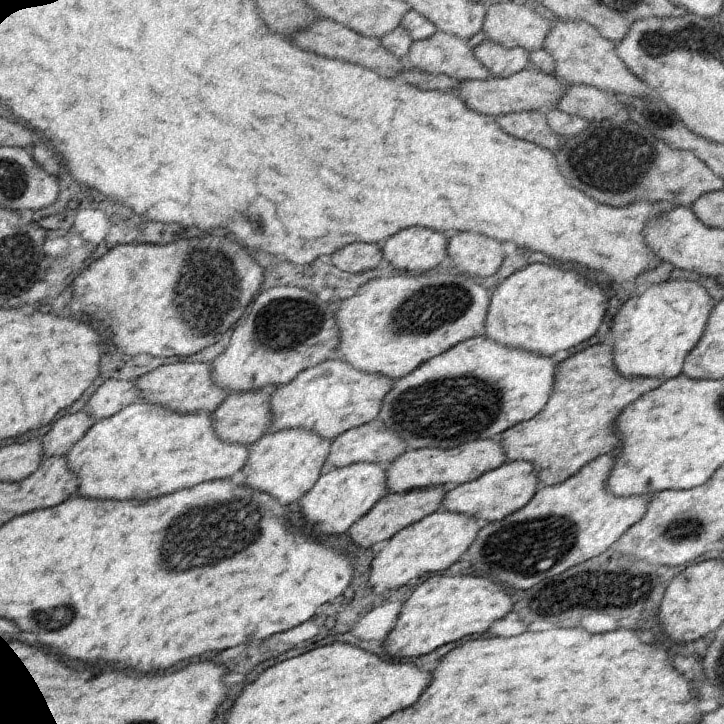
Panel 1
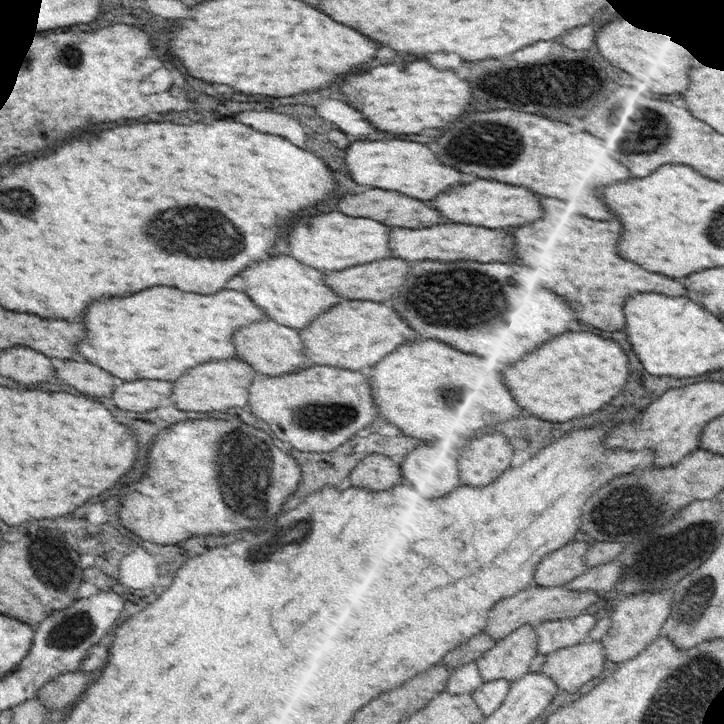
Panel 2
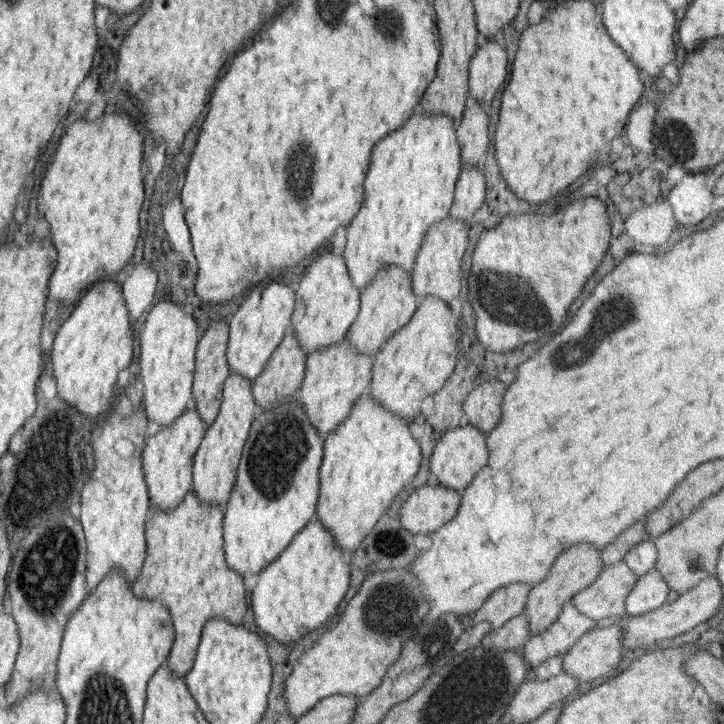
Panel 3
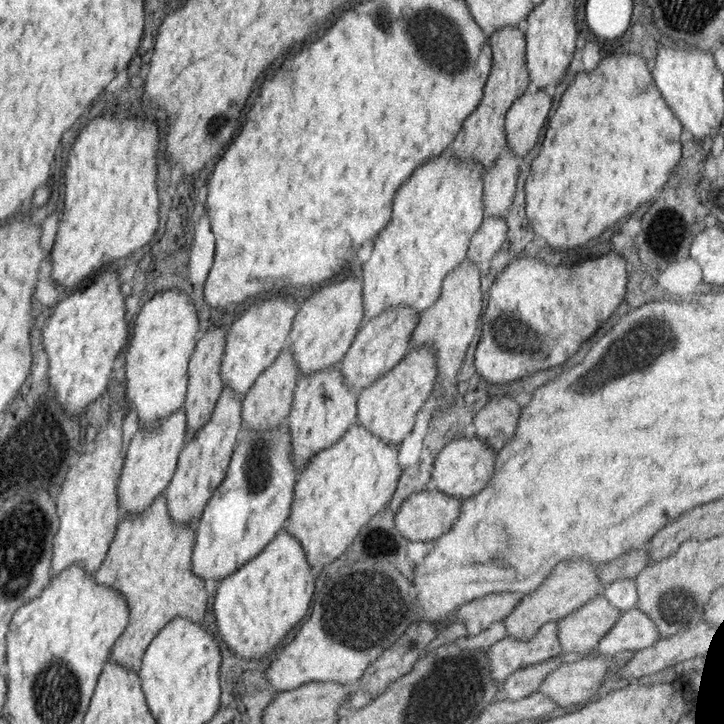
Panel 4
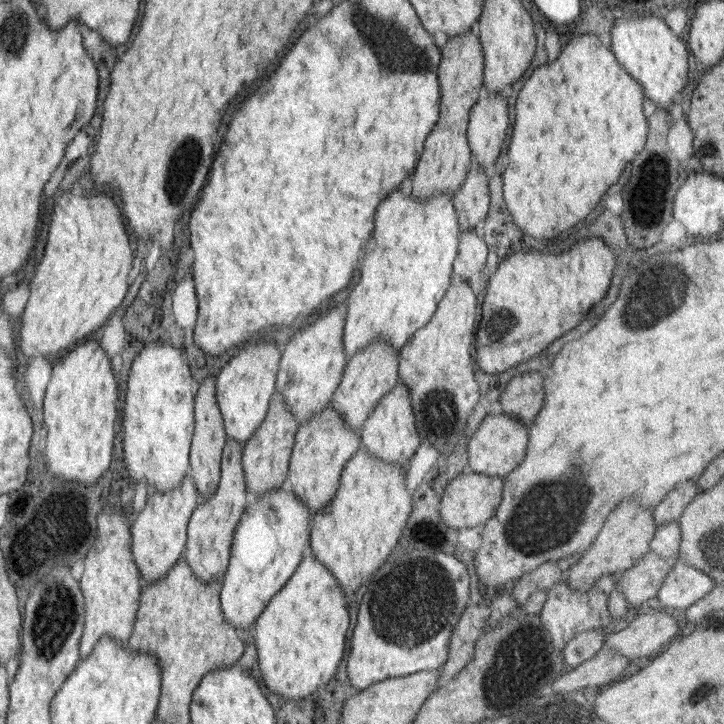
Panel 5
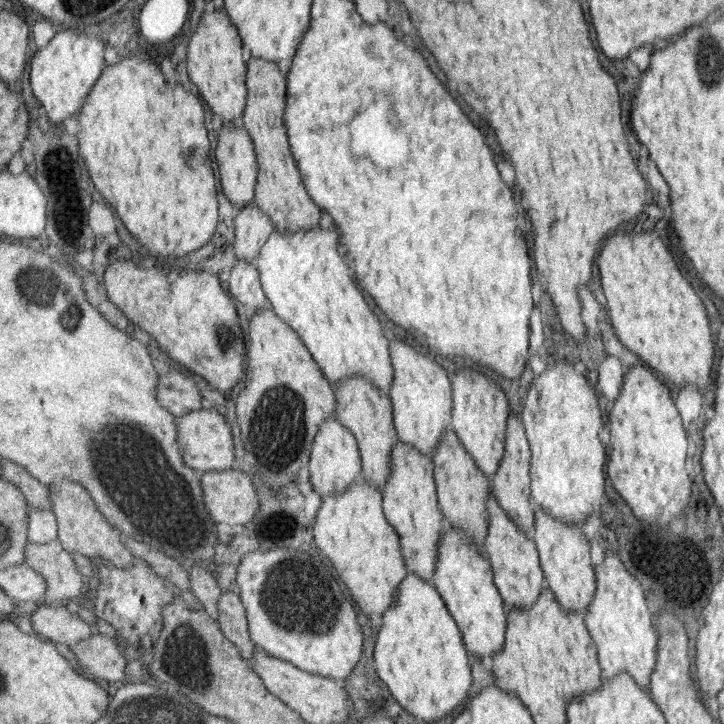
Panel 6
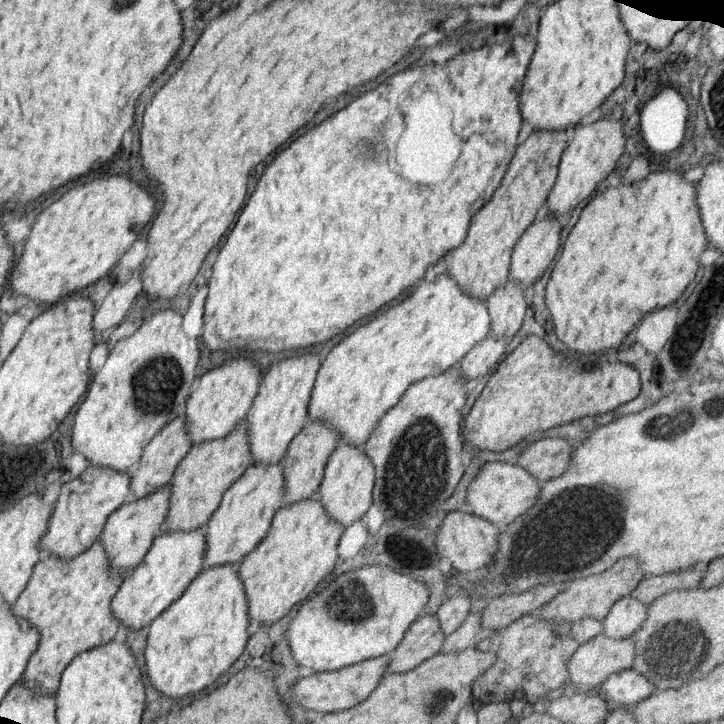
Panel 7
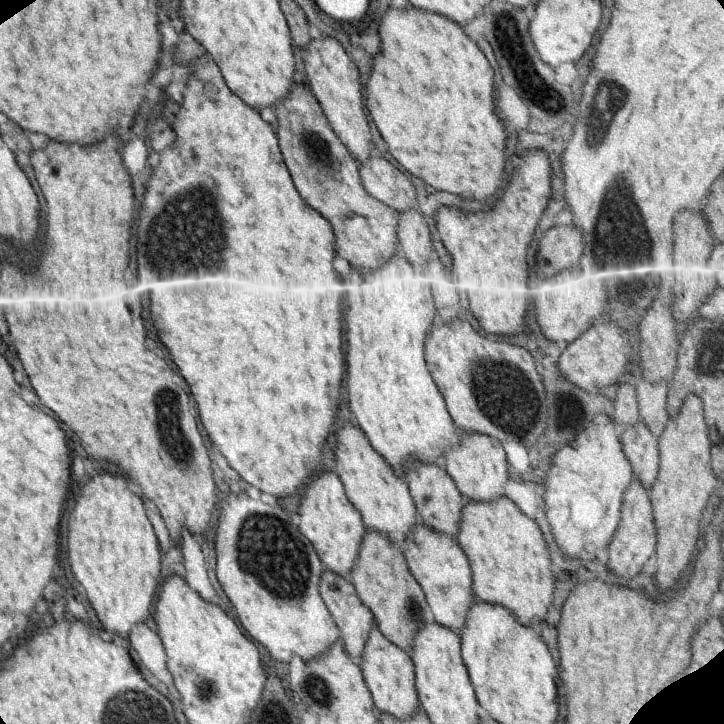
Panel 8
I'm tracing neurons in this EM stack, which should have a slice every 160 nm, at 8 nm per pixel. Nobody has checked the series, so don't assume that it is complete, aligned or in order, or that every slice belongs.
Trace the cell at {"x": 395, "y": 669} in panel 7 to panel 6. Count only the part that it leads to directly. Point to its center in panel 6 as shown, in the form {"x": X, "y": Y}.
{"x": 231, "y": 619}

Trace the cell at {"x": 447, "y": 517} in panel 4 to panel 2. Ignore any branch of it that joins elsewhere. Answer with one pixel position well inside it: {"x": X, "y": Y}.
{"x": 484, "y": 459}

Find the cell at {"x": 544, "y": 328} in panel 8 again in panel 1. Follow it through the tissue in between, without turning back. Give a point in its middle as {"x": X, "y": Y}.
{"x": 412, "y": 248}

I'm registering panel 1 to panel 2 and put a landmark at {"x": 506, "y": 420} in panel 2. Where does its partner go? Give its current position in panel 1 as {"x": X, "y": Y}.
{"x": 491, "y": 272}

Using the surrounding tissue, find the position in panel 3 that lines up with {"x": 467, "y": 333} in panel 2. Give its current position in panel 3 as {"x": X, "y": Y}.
{"x": 305, "y": 451}

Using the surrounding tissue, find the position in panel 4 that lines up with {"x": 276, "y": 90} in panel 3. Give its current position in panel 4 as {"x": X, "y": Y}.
{"x": 318, "y": 80}

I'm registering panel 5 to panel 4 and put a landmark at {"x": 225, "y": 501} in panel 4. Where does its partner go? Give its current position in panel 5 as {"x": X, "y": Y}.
{"x": 248, "y": 520}

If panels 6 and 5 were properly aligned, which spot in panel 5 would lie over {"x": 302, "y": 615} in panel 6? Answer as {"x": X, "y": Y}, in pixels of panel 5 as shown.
{"x": 421, "y": 615}

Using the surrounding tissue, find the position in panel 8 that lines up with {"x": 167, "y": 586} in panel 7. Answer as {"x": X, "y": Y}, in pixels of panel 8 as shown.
{"x": 441, "y": 649}

